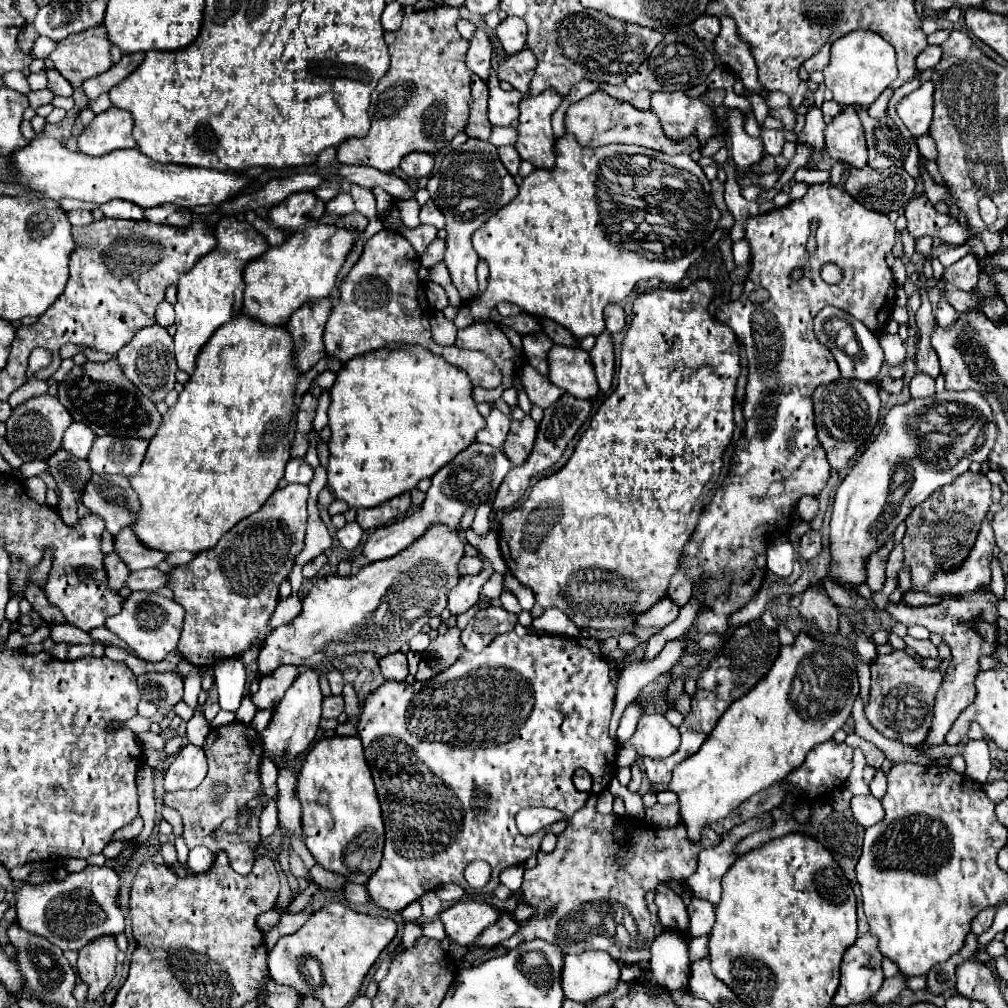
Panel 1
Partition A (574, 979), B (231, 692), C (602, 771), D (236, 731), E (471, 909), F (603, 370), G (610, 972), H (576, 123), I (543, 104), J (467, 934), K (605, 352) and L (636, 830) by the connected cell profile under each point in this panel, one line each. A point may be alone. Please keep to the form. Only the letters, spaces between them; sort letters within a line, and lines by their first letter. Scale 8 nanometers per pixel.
A G
B
C
D
E J
F K
H
I
L

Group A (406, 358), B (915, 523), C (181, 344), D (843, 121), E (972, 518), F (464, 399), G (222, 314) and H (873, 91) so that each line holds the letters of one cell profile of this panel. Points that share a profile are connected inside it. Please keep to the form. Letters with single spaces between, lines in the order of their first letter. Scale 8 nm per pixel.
A F
B E
C G
D
H

